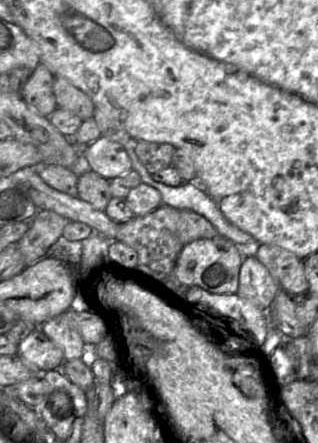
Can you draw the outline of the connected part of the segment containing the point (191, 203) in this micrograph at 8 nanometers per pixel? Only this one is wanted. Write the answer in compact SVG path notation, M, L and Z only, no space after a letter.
M131 138L129 142L124 146L131 162L132 162L132 170L137 172L140 175L141 182L145 183L156 190L159 191L162 198L162 204L168 205L177 210L190 210L193 211L204 218L206 218L219 232L220 235L228 238L235 244L237 244L242 249L253 249L256 245L255 239L247 232L241 230L239 227L231 223L221 212L216 202L210 197L210 195L196 182L185 182L178 187L170 187L155 181L152 178L152 175L146 170L138 156L136 155L136 142L138 140L134 140Z

